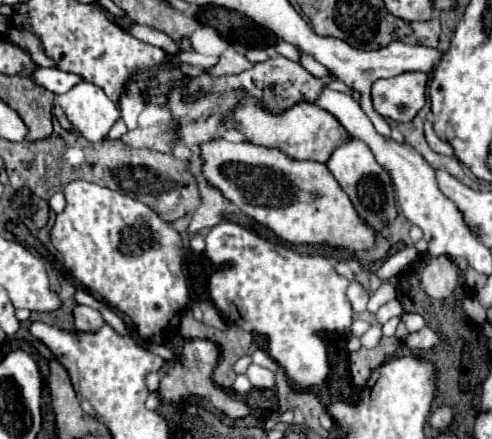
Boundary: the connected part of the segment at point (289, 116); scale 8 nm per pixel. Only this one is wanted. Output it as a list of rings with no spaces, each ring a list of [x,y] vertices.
[[[245,98],[241,106],[233,110],[233,116],[239,124],[239,130],[247,136],[247,140],[257,142],[261,146],[279,148],[297,160],[327,162],[333,150],[337,150],[341,144],[351,140],[347,130],[341,126],[341,122],[333,114],[329,114],[327,110],[321,110],[317,104],[311,104],[311,102],[301,102],[291,110],[287,110],[285,114],[271,114],[265,108],[257,106],[253,98]]]

